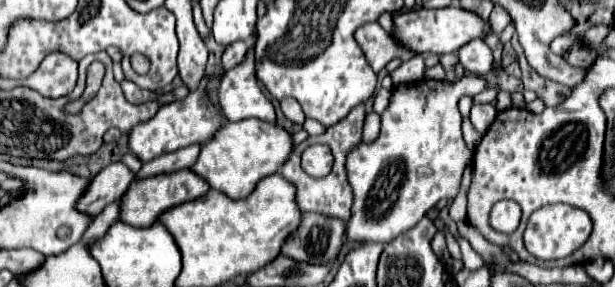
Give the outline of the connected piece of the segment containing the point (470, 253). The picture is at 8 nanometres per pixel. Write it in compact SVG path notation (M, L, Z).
M456 236L458 244L460 244L460 252L462 252L462 260L464 260L464 268L466 270L480 270L484 266L484 258L472 250L472 246L468 244L468 240L464 240L462 236Z

